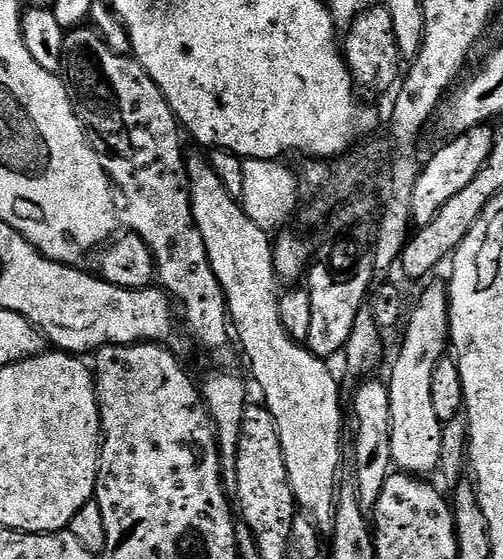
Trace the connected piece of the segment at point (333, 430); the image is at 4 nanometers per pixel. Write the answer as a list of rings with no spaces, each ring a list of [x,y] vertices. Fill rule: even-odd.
[[[206,157],[187,158],[187,179],[191,182],[191,207],[193,208],[193,216],[197,228],[201,232],[201,240],[205,240],[205,248],[207,255],[211,261],[213,272],[217,276],[217,280],[221,284],[224,296],[227,297],[227,313],[229,315],[230,325],[233,327],[233,334],[239,337],[239,342],[243,345],[243,354],[247,357],[247,362],[251,365],[251,374],[255,377],[255,382],[259,385],[259,390],[263,393],[262,401],[265,403],[267,410],[273,416],[273,420],[277,424],[277,436],[281,440],[281,452],[285,456],[285,472],[287,473],[287,483],[295,497],[295,505],[300,511],[318,527],[320,531],[327,532],[331,529],[333,515],[335,512],[335,500],[337,497],[337,483],[340,481],[339,461],[343,458],[343,414],[345,418],[345,406],[339,403],[339,382],[335,379],[335,374],[330,370],[328,363],[324,359],[316,356],[313,351],[307,349],[306,345],[297,343],[289,336],[289,332],[285,332],[285,324],[281,324],[281,316],[279,315],[279,296],[281,293],[281,282],[275,272],[275,252],[273,249],[273,238],[270,233],[261,228],[257,228],[257,224],[243,210],[242,205],[237,201],[236,195],[230,194],[225,188],[225,184],[221,184],[221,176],[217,176],[215,169],[211,167],[210,161]]]

